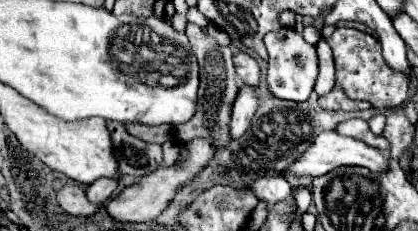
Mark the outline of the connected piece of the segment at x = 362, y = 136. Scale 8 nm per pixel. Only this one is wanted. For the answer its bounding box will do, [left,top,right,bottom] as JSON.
[337,118,391,150]

